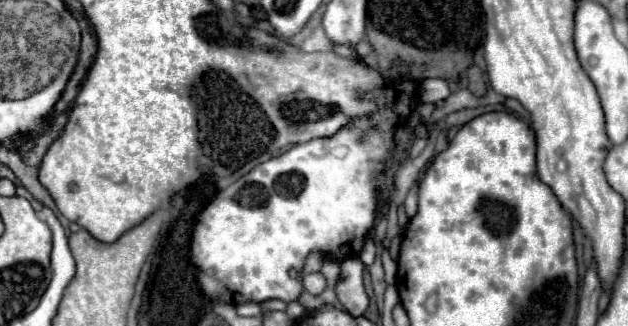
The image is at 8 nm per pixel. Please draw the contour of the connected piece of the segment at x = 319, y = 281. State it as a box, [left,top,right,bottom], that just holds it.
[303,273,327,295]

